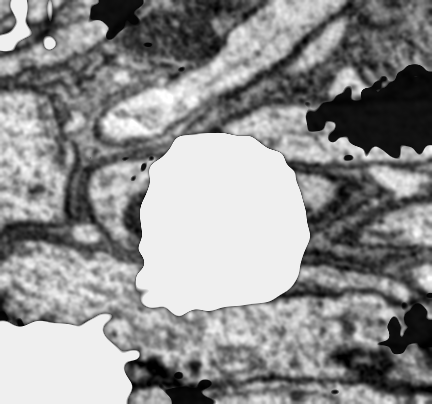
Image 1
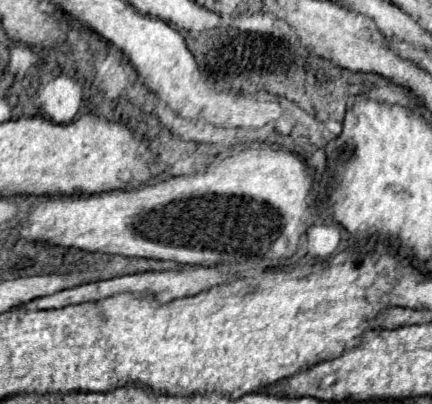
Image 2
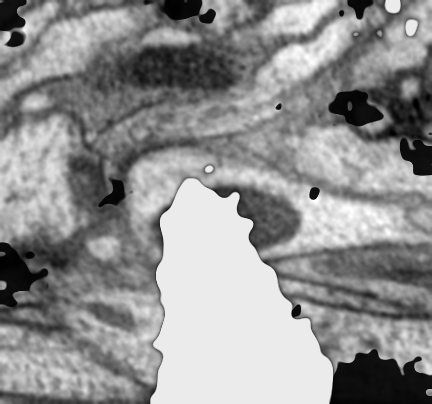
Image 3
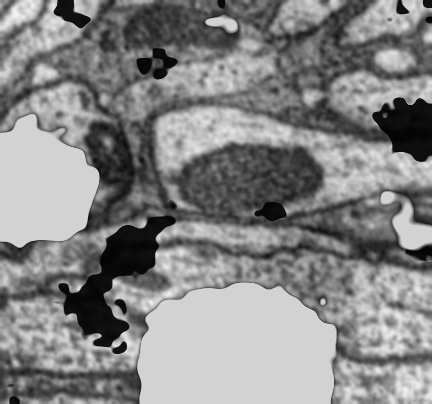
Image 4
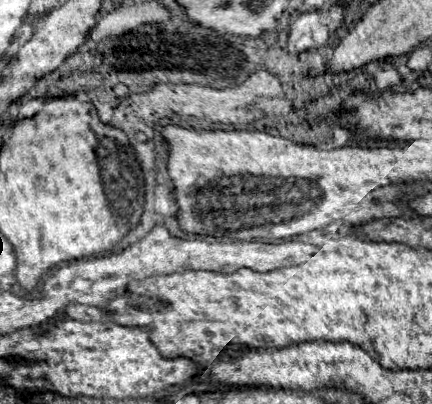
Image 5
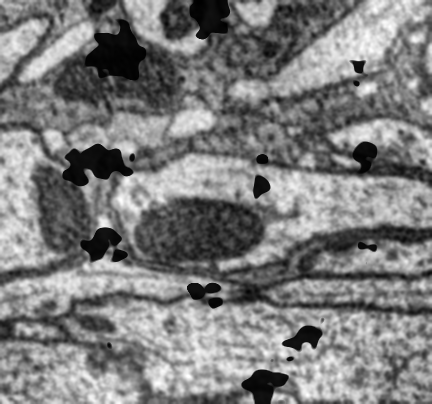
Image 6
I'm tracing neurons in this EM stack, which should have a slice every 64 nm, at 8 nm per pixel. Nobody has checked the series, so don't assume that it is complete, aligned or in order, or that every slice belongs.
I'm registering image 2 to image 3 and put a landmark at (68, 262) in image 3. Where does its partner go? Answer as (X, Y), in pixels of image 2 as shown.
(350, 259)

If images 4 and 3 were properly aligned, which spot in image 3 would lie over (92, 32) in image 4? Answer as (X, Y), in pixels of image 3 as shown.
(81, 68)

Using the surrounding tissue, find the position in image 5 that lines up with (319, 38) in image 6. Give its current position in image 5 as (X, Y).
(365, 14)

